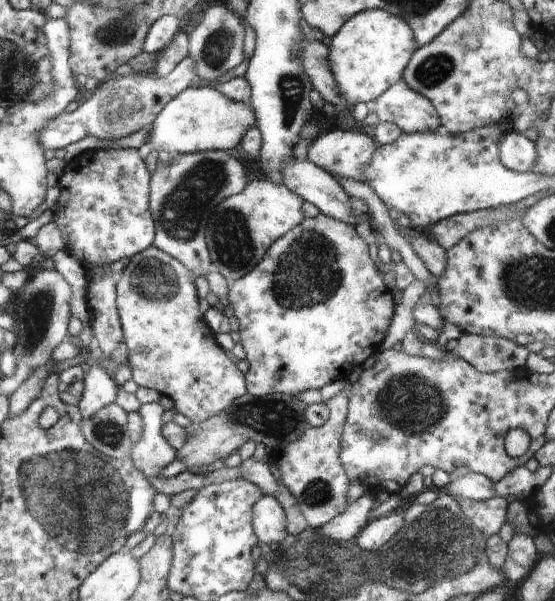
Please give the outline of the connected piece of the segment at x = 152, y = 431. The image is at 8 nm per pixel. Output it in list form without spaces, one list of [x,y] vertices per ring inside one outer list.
[[[159,401],[142,404],[138,411],[144,422],[143,438],[133,445],[130,458],[138,471],[149,479],[160,476],[162,469],[177,457],[177,450],[161,434],[164,411]]]

